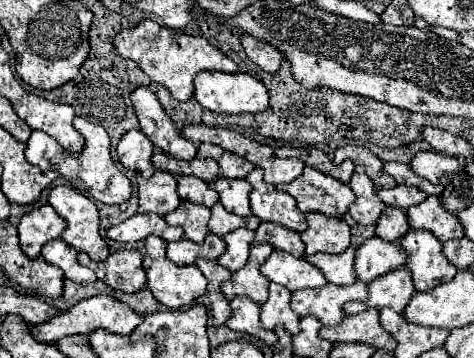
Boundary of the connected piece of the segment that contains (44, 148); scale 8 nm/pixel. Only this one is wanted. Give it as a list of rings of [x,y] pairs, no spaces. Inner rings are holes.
[[[75,118],[73,126],[77,128],[77,132],[83,134],[85,138],[85,146],[81,152],[65,152],[49,134],[41,132],[41,130],[33,130],[31,138],[27,140],[27,148],[25,148],[25,158],[27,162],[39,166],[41,170],[57,170],[61,176],[65,176],[71,186],[87,196],[91,196],[97,202],[103,204],[123,204],[129,200],[131,196],[131,182],[129,178],[117,168],[117,164],[111,158],[109,152],[109,136],[105,132],[105,128],[87,122],[85,118]]]

